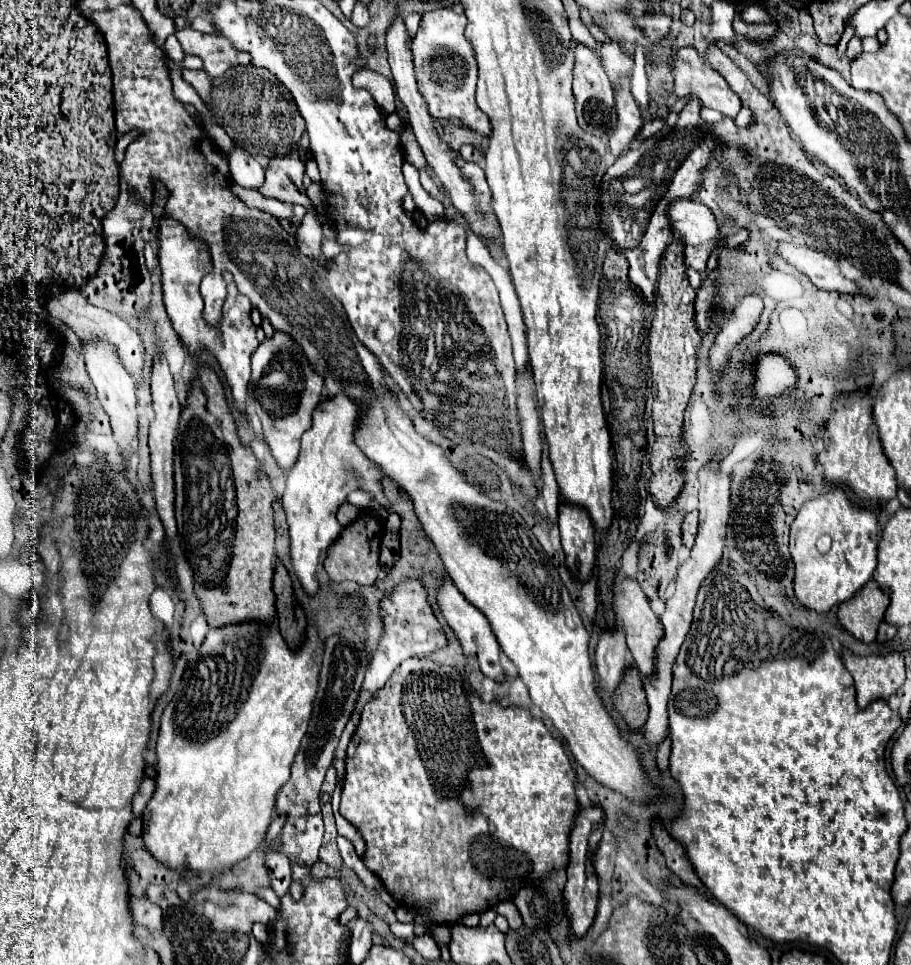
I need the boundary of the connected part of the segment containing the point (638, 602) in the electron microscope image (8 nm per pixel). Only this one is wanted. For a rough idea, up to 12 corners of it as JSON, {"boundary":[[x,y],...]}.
{"boundary":[[637,580],[615,584],[615,614],[639,672],[655,674],[661,620]]}

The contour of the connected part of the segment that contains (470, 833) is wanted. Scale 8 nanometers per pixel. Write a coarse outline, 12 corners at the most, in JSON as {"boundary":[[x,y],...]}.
{"boundary":[[407,658],[341,816],[451,926],[567,864],[575,772],[527,708]]}

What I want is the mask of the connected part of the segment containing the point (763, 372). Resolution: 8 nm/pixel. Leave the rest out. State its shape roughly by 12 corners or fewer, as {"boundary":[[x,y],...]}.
{"boundary":[[783,356],[757,358],[761,400],[789,390],[795,374]]}

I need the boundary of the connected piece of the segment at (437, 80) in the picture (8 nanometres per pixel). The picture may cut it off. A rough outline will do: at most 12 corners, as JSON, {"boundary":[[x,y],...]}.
{"boundary":[[425,12],[413,38],[417,90],[433,118],[491,132],[475,104],[465,14]]}

